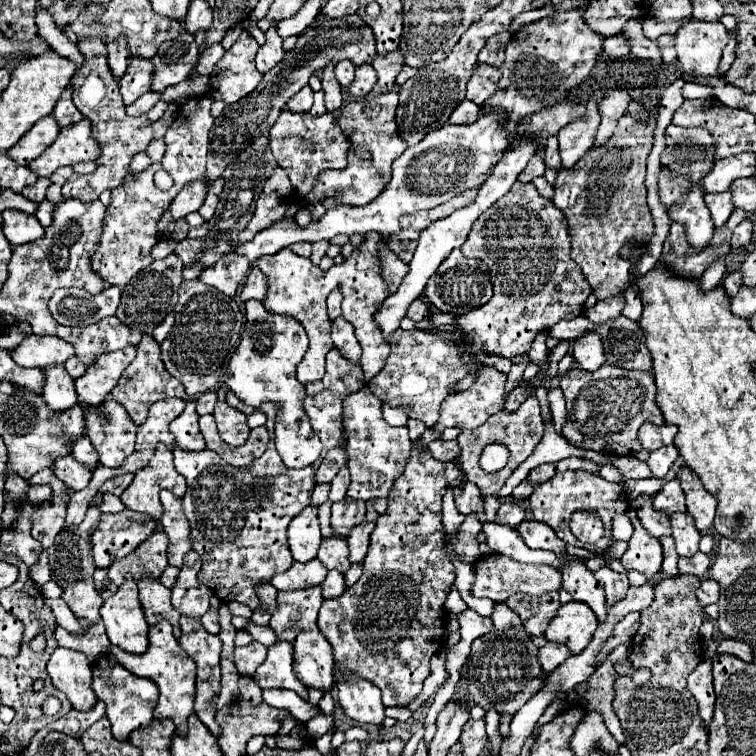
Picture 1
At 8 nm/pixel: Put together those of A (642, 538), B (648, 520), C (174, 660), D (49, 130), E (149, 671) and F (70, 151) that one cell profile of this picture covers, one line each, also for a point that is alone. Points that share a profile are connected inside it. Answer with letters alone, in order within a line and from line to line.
A
B
C E
D
F

